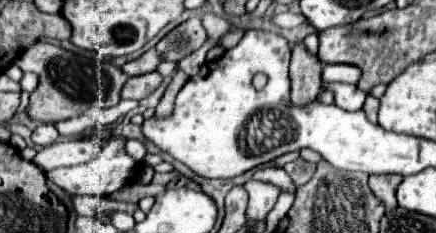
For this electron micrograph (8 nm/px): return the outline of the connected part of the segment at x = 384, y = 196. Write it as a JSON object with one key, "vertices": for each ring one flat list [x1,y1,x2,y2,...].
{"vertices":[[381,174,381,176,369,176,369,188,373,190,373,194,377,194,377,198,381,198,381,204,385,206,385,210,393,210,397,208,397,186,401,184,403,176,397,174]]}

